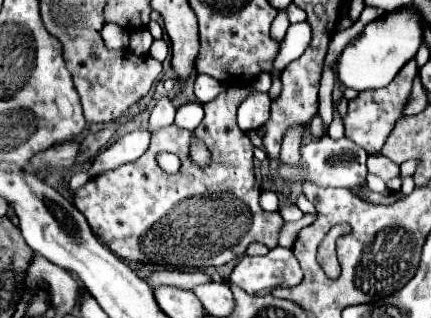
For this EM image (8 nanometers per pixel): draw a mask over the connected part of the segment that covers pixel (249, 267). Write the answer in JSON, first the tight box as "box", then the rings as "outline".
{"box":[225,246,303,294],"outline":[[[277,246],[267,256],[243,256],[225,282],[239,286],[247,294],[271,294],[271,290],[277,286],[291,288],[291,286],[297,286],[301,280],[303,280],[303,272],[301,272],[299,262],[293,256],[293,252]]]}

